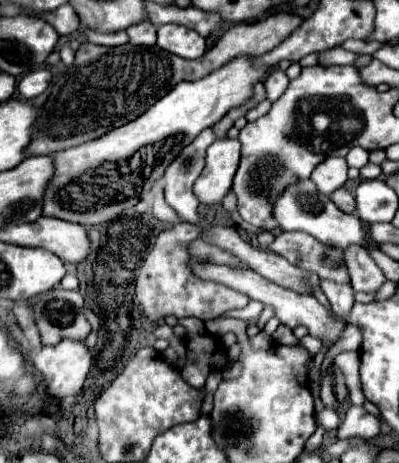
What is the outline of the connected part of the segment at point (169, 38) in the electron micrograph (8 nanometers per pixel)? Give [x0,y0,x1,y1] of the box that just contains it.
[158,25,206,59]

